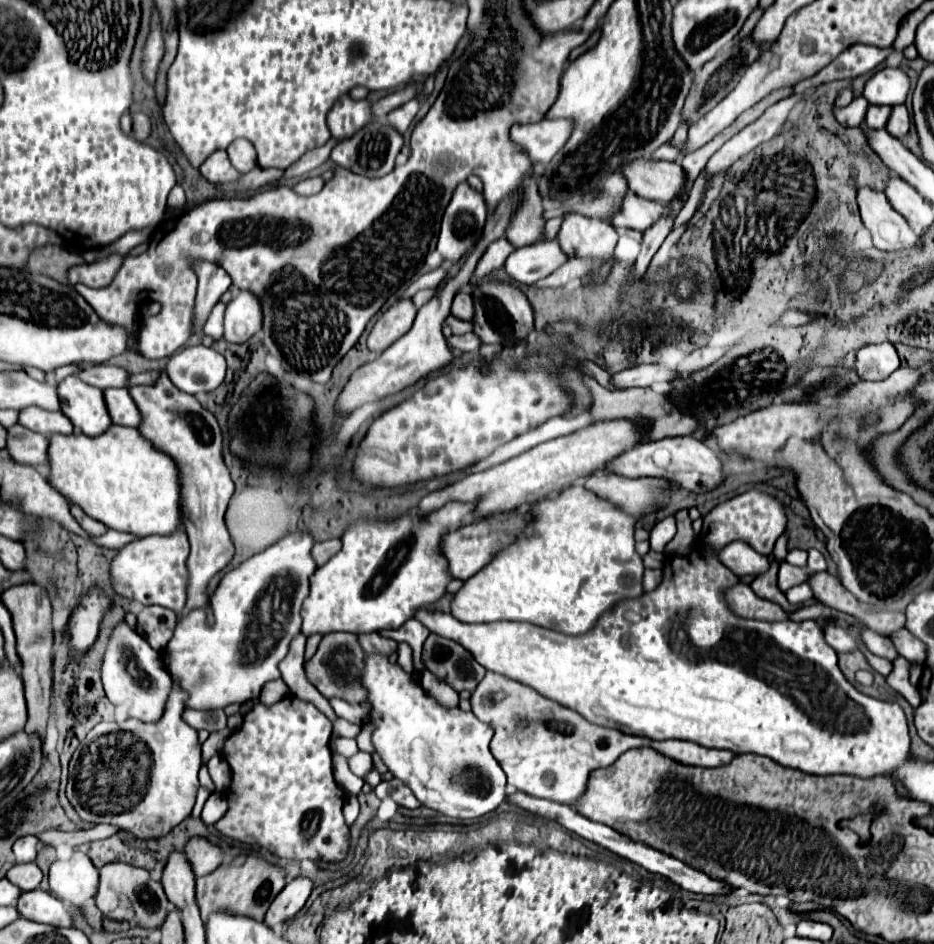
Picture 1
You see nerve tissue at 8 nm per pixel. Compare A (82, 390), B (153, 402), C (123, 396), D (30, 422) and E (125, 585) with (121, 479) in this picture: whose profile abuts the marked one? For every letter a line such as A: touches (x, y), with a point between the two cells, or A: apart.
A: touches (95, 435)
B: touches (177, 468)
C: touches (126, 426)
D: touches (62, 434)
E: touches (161, 535)

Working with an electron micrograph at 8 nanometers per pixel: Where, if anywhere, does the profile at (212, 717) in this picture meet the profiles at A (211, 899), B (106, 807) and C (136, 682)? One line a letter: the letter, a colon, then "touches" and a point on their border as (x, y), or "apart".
A: apart
B: touches (186, 721)
C: apart

